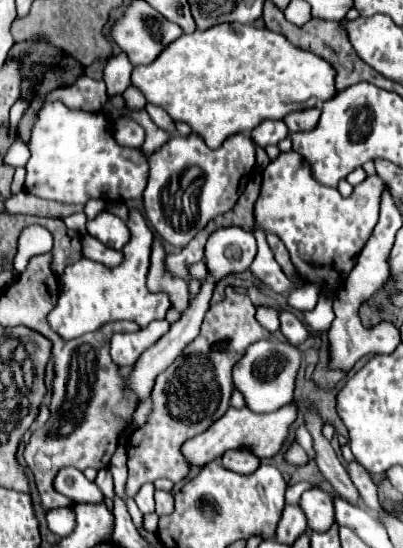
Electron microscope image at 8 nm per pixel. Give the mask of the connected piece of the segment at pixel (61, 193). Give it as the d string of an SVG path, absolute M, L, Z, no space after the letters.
M61 100L43 104L43 108L39 110L39 118L31 132L29 150L31 150L31 158L25 166L27 168L25 188L29 194L47 200L85 204L89 198L105 198L111 202L113 200L127 202L129 198L141 198L145 190L145 182L149 178L149 164L147 164L149 156L141 148L127 148L117 144L113 136L113 124L105 116L105 112L73 110L65 106Z

